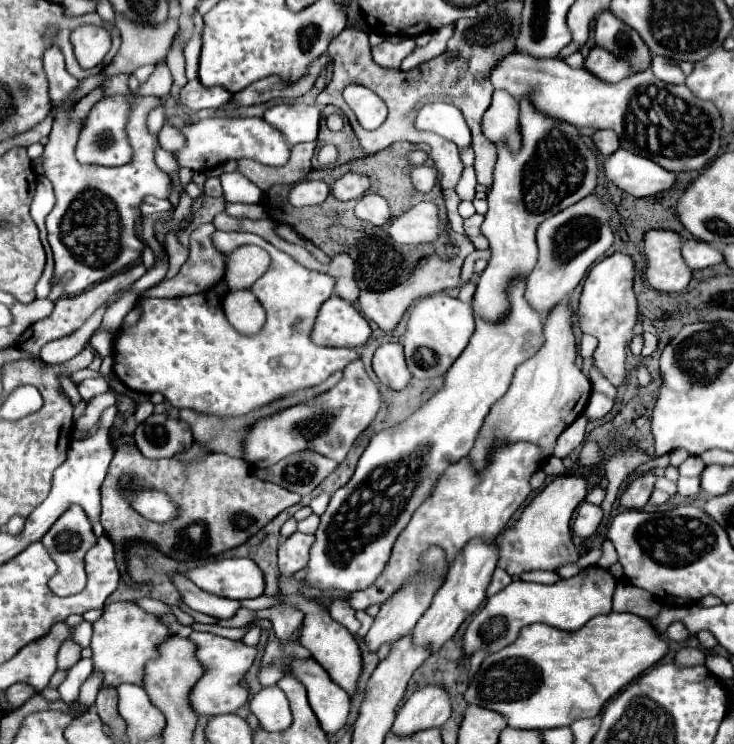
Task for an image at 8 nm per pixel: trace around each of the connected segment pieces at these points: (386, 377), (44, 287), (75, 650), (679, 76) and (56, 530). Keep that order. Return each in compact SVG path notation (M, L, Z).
M386 343L378 347L372 357L372 367L378 379L392 389L404 389L412 379L400 343Z
M44 267L44 273L42 273L42 277L38 279L38 283L36 283L36 297L40 297L40 299L42 299L42 297L48 297L52 271L54 271L54 267Z
M67 639L60 647L57 655L57 670L68 670L81 659L82 648L74 643L72 639Z
M652 57L652 63L650 63L650 69L652 73L666 81L666 83L684 83L684 73L680 69L680 65L672 59L664 59L664 57Z
M72 505L72 507L50 527L50 531L42 537L42 543L44 543L44 547L48 549L50 557L52 557L52 559L56 561L56 565L58 565L58 573L50 579L50 583L56 581L58 587L60 587L58 593L54 591L54 595L58 595L58 597L68 597L68 595L74 595L74 593L78 593L80 589L84 589L84 587L86 587L84 555L86 555L86 551L96 543L96 537L94 537L94 533L92 533L92 523L90 523L90 519L86 517L84 509Z

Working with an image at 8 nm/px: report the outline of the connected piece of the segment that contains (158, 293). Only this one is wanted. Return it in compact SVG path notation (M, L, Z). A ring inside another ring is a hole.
M202 223L202 225L194 227L194 231L190 233L190 255L188 255L188 261L180 267L180 271L172 279L160 281L156 287L150 287L150 289L142 291L142 297L180 297L180 295L192 295L192 293L206 291L216 281L220 281L222 275L224 275L224 263L222 263L222 255L216 251L216 247L212 247L212 241L210 241L210 235L214 231L216 231L216 227L212 223Z

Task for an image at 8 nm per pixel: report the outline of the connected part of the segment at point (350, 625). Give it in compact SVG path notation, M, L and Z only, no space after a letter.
M334 599L334 603L330 603L332 607L328 607L332 619L336 619L338 623L342 623L352 635L356 635L356 631L360 629L360 621L356 619L356 611L344 601L344 599Z

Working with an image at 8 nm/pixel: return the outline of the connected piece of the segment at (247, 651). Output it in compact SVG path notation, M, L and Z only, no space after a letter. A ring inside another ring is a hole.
M190 633L190 639L196 645L196 659L204 667L202 677L192 687L188 701L198 715L220 715L220 713L234 713L248 701L248 691L238 687L248 669L252 667L258 649L248 647L242 641L232 641L226 637L218 637L212 633Z

